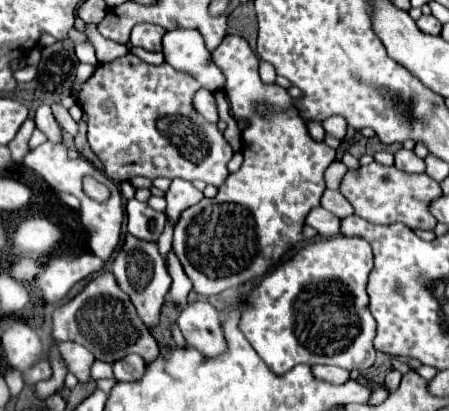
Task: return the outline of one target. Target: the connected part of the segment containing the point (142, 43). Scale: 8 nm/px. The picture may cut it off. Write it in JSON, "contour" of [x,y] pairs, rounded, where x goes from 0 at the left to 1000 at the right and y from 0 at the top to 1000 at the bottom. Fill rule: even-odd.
{"contour":[[[303,61],[303,71],[294,71],[290,105],[294,114],[316,114],[325,124],[356,124],[361,85],[365,85],[365,71],[347,61]]]}

